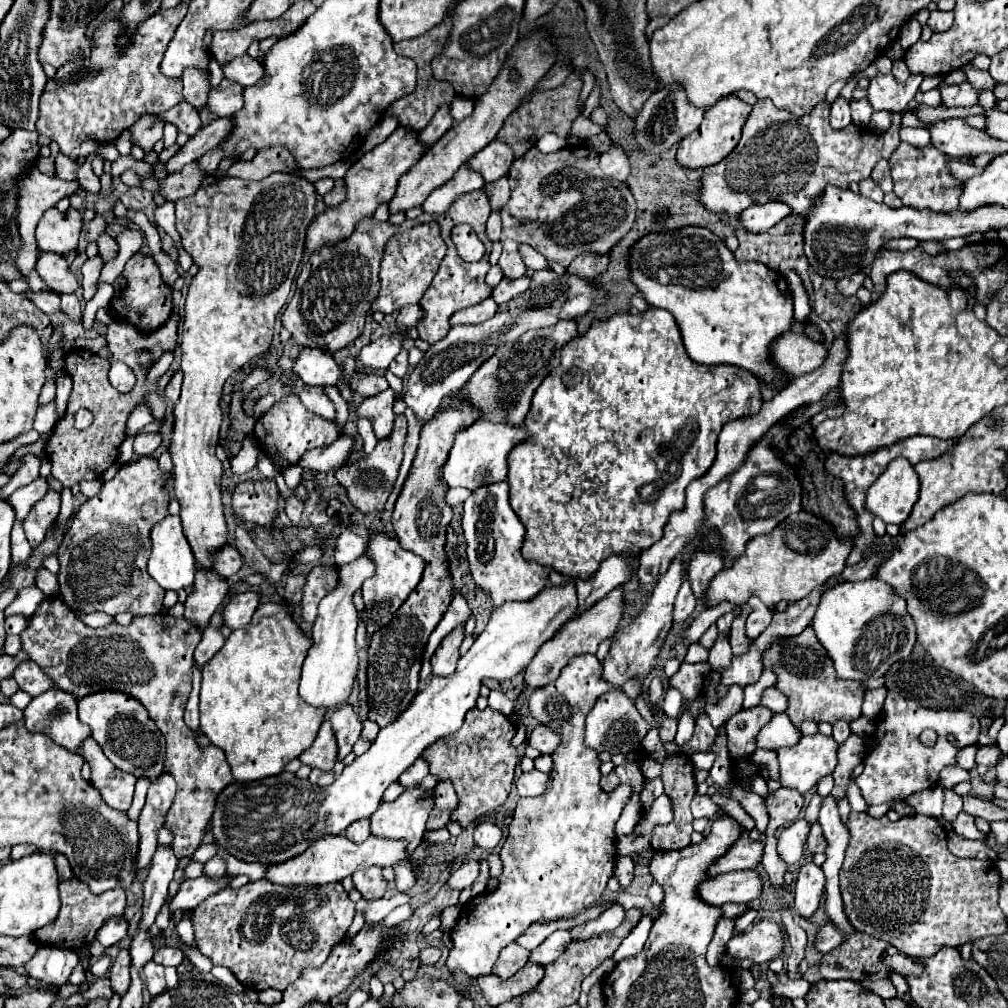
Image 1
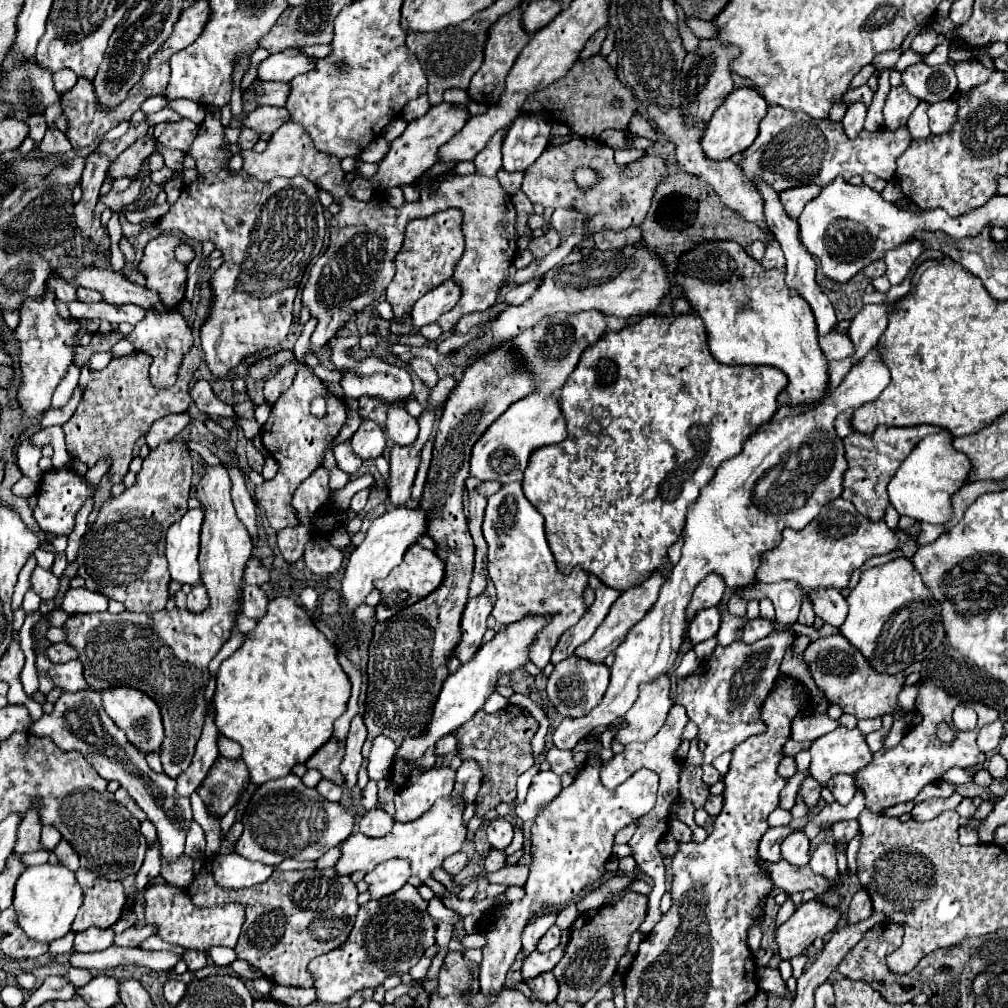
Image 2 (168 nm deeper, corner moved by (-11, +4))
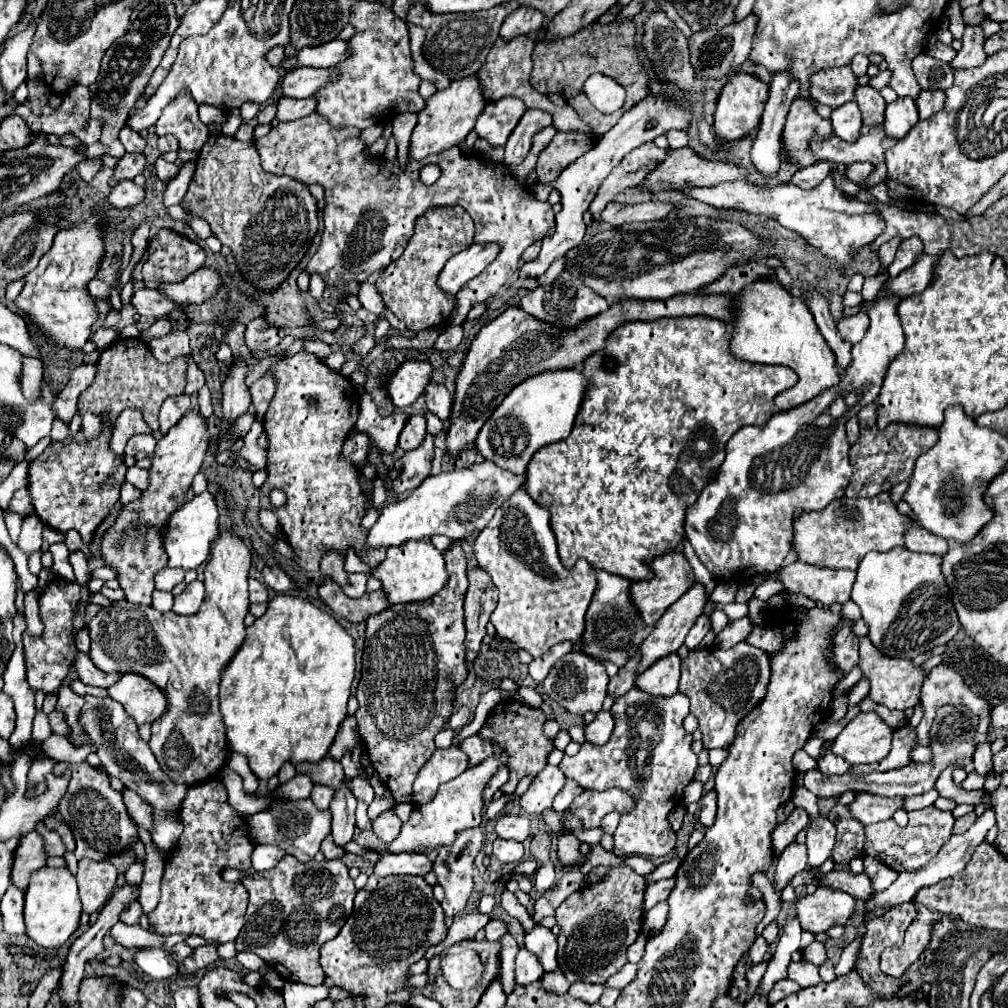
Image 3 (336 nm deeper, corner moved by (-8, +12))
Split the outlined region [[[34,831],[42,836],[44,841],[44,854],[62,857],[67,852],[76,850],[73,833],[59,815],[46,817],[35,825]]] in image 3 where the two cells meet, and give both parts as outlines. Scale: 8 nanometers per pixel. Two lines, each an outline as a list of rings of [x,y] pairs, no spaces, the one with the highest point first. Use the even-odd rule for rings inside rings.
[[[56,814],[46,817],[42,822],[45,824],[47,830],[52,830],[52,832],[57,833],[61,841],[63,841],[63,845],[67,852],[74,852],[74,850],[76,850],[76,842],[73,833],[68,828],[68,824],[65,824],[59,815]]]
[[[38,822],[35,825],[34,831],[37,832],[40,836],[42,836],[44,841],[44,854],[47,857],[49,856],[60,856],[62,857],[65,854],[65,847],[63,845],[63,841],[57,835],[56,832],[52,832],[52,830],[47,830],[45,824],[43,822]]]

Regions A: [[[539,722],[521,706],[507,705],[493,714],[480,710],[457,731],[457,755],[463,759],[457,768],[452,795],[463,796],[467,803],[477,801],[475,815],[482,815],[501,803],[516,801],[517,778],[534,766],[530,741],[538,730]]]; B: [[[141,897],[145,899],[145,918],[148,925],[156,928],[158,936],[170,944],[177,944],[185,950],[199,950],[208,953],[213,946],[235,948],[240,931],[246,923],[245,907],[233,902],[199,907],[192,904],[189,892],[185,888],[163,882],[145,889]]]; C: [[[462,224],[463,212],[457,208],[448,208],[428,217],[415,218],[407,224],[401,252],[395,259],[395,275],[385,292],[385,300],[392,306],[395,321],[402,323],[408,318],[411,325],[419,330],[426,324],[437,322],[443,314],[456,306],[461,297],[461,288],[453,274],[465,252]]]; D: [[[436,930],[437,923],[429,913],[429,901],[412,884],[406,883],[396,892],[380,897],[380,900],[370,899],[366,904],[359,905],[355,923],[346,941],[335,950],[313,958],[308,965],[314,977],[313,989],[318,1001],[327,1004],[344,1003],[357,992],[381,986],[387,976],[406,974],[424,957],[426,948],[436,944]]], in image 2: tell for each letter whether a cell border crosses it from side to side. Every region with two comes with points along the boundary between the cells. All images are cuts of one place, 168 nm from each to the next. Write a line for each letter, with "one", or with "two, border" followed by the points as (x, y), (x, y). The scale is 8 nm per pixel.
A: two, border (463, 760), (472, 758), (482, 770), (482, 785), (476, 799)
B: one
C: two, border (452, 277), (448, 277), (438, 283), (424, 294), (411, 307), (408, 317)
D: one

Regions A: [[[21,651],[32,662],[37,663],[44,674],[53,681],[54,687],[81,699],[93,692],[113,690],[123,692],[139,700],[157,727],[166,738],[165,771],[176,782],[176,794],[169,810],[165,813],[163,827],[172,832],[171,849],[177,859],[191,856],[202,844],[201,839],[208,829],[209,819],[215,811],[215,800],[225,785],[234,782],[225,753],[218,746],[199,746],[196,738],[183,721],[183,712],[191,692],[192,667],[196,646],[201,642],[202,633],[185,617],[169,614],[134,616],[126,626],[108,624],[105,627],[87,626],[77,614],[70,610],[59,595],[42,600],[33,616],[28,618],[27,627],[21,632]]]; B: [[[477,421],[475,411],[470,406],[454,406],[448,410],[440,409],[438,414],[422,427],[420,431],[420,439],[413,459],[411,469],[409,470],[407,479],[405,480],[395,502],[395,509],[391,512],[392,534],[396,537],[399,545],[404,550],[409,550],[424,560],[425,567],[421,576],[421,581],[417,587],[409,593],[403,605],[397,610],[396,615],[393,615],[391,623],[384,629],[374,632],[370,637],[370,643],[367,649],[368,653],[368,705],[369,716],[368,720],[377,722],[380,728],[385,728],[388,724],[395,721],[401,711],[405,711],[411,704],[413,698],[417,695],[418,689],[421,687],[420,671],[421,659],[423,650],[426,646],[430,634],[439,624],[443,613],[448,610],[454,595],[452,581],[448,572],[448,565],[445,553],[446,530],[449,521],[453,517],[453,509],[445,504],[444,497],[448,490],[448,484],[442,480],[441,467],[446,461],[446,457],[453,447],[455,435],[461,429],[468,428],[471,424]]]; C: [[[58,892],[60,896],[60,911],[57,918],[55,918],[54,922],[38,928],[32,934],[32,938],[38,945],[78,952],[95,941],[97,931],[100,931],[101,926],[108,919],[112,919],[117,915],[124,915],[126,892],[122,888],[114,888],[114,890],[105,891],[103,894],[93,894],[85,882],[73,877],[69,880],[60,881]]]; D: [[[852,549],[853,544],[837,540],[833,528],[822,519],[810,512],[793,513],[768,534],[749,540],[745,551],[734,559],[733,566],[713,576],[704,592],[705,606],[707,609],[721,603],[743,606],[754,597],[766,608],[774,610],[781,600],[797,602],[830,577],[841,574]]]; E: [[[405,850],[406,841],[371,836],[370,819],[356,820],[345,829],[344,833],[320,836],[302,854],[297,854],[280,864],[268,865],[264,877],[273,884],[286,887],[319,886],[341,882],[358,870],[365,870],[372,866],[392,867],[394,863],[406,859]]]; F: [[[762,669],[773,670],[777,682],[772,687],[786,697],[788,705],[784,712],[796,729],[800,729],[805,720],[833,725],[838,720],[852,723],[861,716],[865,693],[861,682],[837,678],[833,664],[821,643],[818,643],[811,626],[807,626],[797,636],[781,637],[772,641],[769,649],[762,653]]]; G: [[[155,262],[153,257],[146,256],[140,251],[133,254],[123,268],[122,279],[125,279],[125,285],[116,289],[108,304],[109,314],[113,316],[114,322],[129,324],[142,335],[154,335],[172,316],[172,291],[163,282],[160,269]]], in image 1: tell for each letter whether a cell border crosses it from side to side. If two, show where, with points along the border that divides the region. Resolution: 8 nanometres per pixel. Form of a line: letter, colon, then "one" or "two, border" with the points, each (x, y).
A: one
B: one
C: one
D: one
E: two, border (369, 834), (360, 843), (355, 843), (343, 835)
F: one
G: one

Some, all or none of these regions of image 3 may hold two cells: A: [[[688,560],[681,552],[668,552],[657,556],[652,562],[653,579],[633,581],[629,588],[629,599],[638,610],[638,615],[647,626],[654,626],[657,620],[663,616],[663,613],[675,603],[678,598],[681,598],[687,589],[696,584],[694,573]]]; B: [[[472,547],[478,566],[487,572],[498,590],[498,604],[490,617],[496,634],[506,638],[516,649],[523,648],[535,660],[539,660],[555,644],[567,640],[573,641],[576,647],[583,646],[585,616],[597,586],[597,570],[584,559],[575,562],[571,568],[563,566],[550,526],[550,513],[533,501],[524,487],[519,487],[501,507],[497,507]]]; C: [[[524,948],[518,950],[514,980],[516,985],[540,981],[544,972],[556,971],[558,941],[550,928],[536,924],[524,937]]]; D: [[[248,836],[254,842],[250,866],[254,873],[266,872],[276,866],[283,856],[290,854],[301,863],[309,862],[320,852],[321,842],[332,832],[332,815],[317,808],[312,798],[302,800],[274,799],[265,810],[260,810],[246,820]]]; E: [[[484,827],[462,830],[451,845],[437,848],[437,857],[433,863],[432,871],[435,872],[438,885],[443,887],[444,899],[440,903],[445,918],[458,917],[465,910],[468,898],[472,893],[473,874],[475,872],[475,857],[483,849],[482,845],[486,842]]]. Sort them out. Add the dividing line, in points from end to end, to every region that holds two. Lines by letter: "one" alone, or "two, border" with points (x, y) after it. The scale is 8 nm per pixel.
A: one
B: one
C: two, border (524, 948), (526, 947), (540, 962), (544, 971)
D: two, border (254, 845), (275, 845), (286, 853)
E: one

